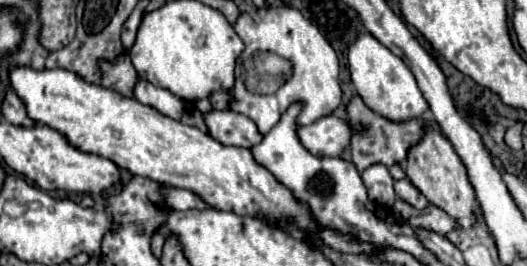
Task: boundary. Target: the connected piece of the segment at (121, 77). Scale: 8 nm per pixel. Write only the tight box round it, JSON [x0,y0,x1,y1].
[102,54,138,96]

